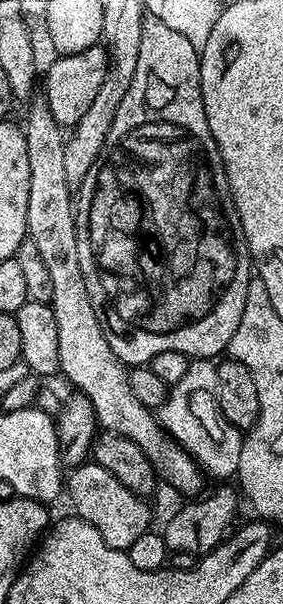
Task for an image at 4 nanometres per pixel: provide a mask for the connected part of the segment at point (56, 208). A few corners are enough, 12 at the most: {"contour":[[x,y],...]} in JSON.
{"contour":[[30,101],[27,239],[53,281],[61,362],[102,431],[187,498],[198,462],[143,405],[99,325],[63,125]]}

